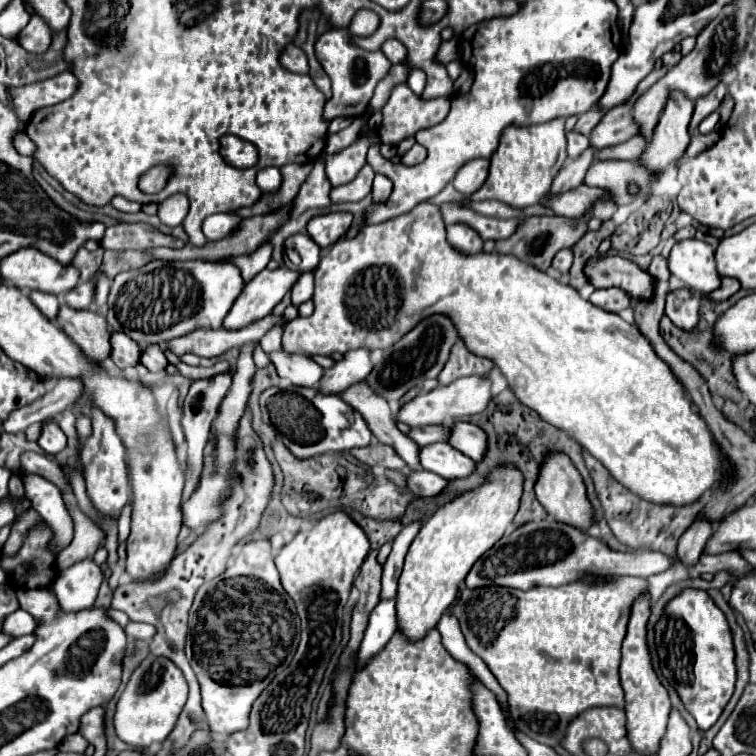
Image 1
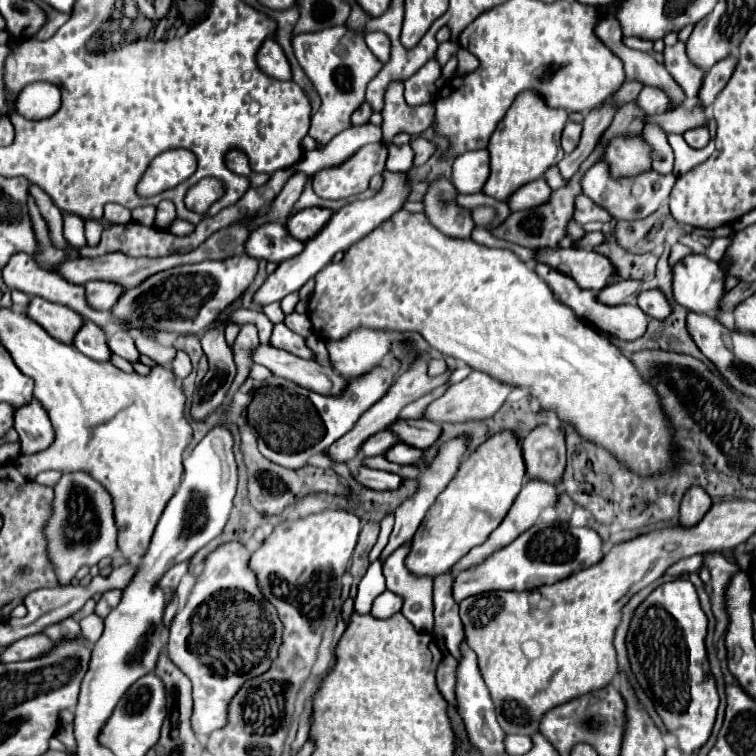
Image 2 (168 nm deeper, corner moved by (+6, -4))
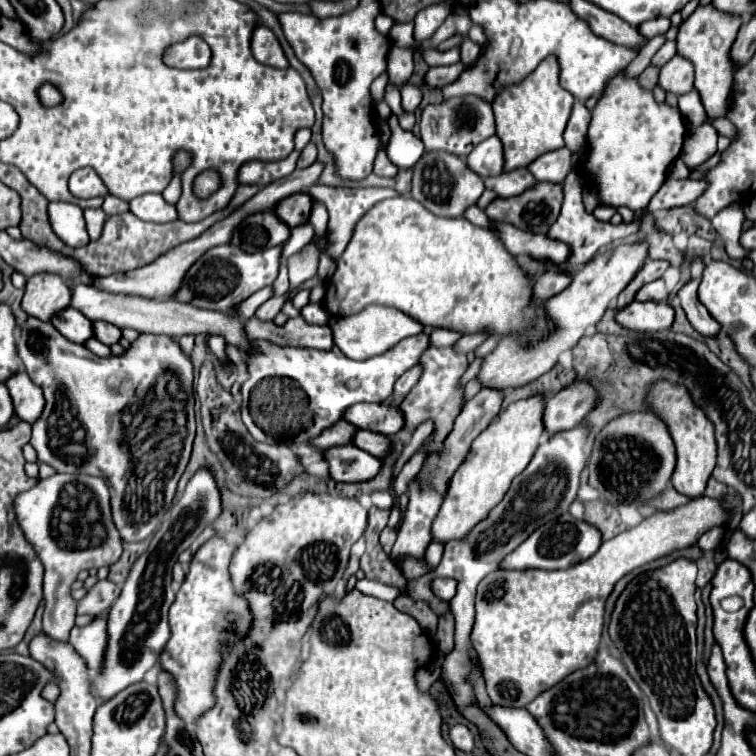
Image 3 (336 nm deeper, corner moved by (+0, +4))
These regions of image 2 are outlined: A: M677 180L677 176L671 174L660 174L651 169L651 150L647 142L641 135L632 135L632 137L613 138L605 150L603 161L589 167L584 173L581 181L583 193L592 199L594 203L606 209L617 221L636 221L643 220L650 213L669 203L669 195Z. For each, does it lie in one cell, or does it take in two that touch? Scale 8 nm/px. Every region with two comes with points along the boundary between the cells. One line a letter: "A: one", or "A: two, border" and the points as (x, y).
A: two, border (602, 161), (609, 166), (614, 176), (633, 176), (638, 172), (650, 169)

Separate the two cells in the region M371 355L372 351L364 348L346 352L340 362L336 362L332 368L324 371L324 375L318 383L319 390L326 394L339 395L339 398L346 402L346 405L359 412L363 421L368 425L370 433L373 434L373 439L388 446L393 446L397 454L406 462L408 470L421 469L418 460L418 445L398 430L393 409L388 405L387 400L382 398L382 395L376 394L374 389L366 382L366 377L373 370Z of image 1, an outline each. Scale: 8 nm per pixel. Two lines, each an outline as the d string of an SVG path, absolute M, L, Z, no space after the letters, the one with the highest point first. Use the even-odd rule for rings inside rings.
M357 348L344 354L340 362L336 362L319 380L318 387L326 394L337 394L346 387L366 379L373 370L372 351Z
M366 379L351 384L344 391L339 391L339 398L360 413L375 441L394 447L406 462L408 470L421 469L418 445L398 430L393 409L382 395L374 392Z

